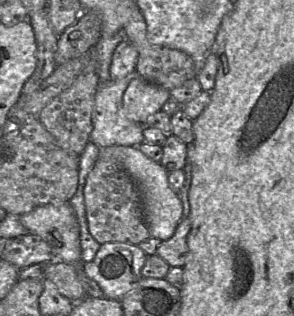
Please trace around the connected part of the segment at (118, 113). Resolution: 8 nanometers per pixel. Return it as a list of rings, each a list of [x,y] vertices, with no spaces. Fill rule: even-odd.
[[[119,32],[111,37],[101,36],[95,45],[95,67],[99,78],[99,86],[95,95],[95,105],[92,113],[93,129],[90,134],[90,141],[100,148],[114,145],[137,147],[145,142],[143,136],[144,126],[128,119],[123,108],[124,92],[129,83],[139,77],[138,73],[133,71],[122,79],[110,80],[111,55],[124,39],[123,32]]]

